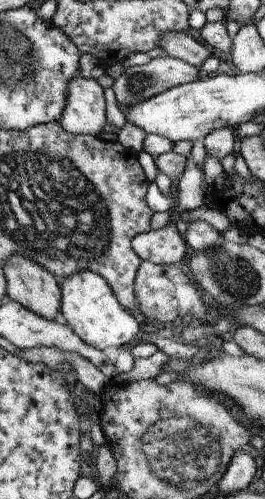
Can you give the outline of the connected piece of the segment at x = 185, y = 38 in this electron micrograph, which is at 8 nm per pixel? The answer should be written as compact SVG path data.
M166 31L160 35L159 47L166 55L182 59L188 64L201 67L210 57L210 52L201 40L195 39L188 32Z

